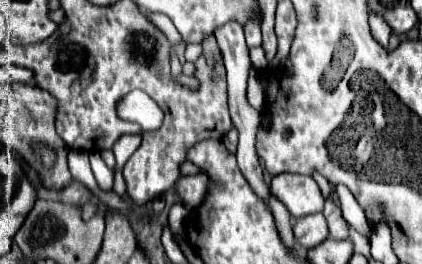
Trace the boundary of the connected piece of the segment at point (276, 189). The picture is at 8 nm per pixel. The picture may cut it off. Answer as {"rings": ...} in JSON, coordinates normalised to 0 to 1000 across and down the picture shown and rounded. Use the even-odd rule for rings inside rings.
{"rings":[[[673,652],[645,674],[640,712],[678,773],[692,826],[768,795],[768,742],[739,667]]]}

